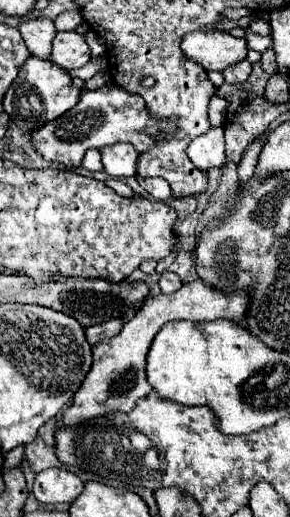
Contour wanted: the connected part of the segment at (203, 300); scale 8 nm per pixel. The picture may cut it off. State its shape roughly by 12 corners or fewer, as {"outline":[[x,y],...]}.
{"outline":[[199,279],[147,299],[93,365],[55,431],[133,411],[167,321],[243,323],[247,291]]}

